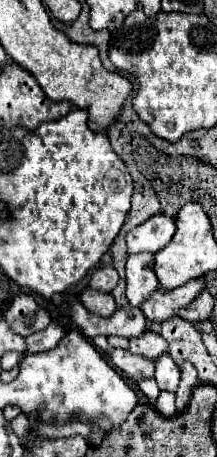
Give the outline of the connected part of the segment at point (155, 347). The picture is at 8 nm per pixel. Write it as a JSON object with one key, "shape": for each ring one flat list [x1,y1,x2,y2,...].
{"shape":[[148,332,146,336,140,336,140,338,130,340,130,348,128,350,132,354,140,354,144,358,158,360,160,356,164,356,168,352,168,344,166,344,166,340,160,334]]}

